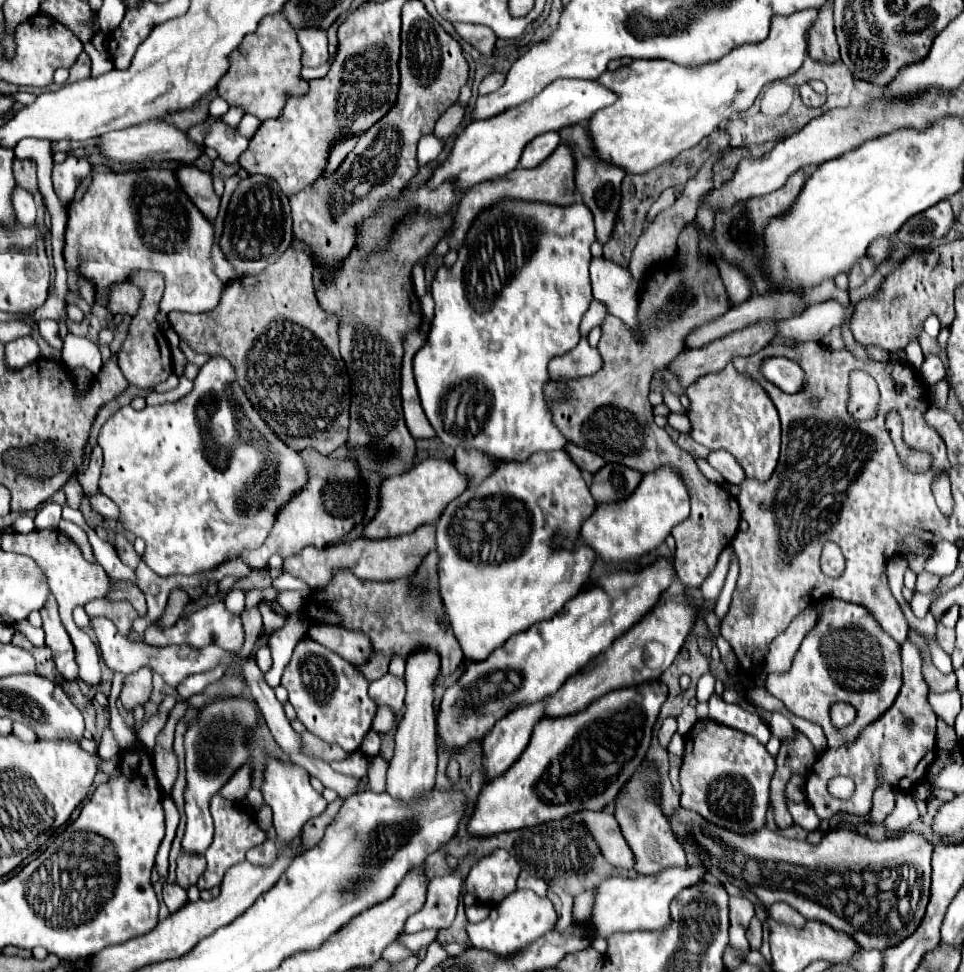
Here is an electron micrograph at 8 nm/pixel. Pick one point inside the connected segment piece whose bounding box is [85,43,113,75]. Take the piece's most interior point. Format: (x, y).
(102, 62)

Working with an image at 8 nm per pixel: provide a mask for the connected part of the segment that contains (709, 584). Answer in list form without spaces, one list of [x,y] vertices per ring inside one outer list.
[[[727,547],[727,551],[721,551],[719,555],[719,561],[713,569],[713,573],[709,575],[709,579],[705,579],[705,583],[701,585],[701,595],[705,601],[715,601],[723,589],[723,583],[725,583],[725,577],[727,577],[727,571],[729,571],[729,561],[731,561],[731,553],[733,549]]]

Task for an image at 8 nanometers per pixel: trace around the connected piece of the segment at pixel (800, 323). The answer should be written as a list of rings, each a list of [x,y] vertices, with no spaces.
[[[829,299],[811,305],[807,311],[803,311],[797,317],[783,319],[777,323],[777,335],[785,339],[795,339],[797,343],[801,341],[819,341],[825,333],[829,333],[833,327],[843,323],[845,309],[841,307],[839,301]]]

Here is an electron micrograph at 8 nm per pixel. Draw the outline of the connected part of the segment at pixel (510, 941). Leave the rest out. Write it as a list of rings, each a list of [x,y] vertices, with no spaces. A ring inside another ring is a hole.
[[[517,889],[511,895],[507,895],[501,903],[493,905],[485,921],[469,923],[467,933],[471,937],[473,947],[487,949],[497,955],[511,955],[519,949],[525,949],[533,941],[541,939],[545,933],[549,933],[555,927],[555,923],[557,923],[557,913],[547,897],[541,897],[531,889]]]

